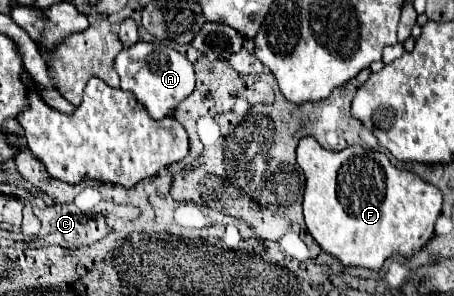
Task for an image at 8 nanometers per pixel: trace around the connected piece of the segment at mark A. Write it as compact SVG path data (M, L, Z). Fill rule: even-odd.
M138 42L130 48L122 48L116 56L116 72L120 76L120 88L134 92L154 120L172 116L174 108L194 90L192 62L174 48L156 42Z

